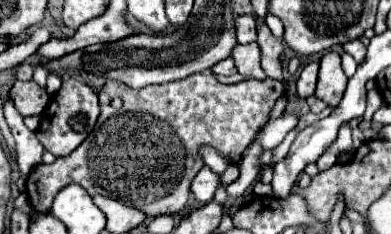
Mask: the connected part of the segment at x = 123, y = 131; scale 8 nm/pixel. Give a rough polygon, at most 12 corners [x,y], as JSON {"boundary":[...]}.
{"boundary":[[275,79],[105,81],[87,139],[27,177],[179,213],[209,145],[239,163]]}

